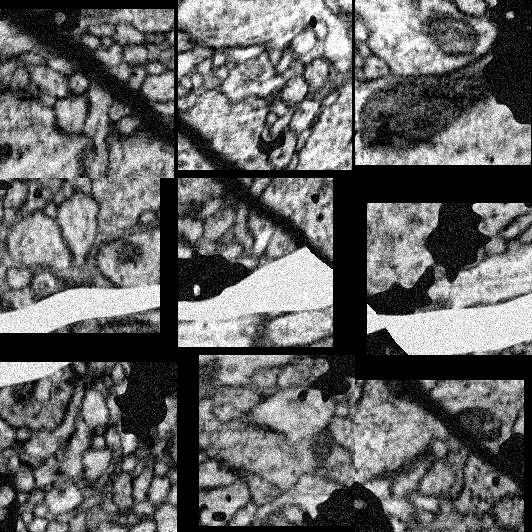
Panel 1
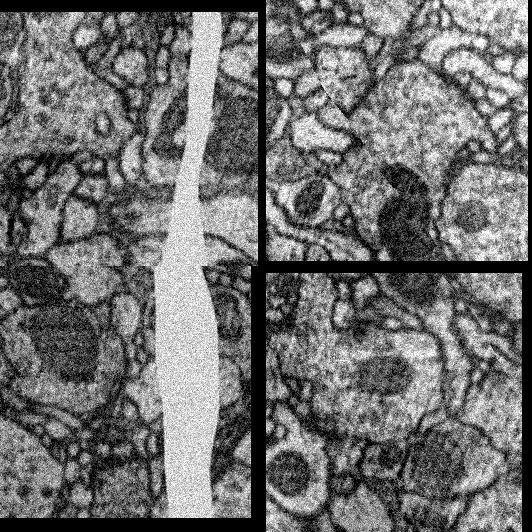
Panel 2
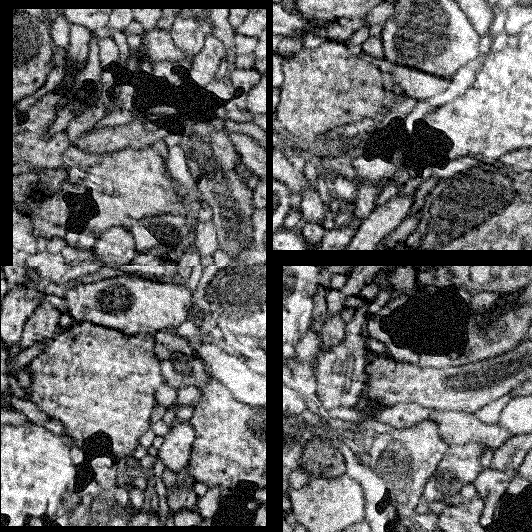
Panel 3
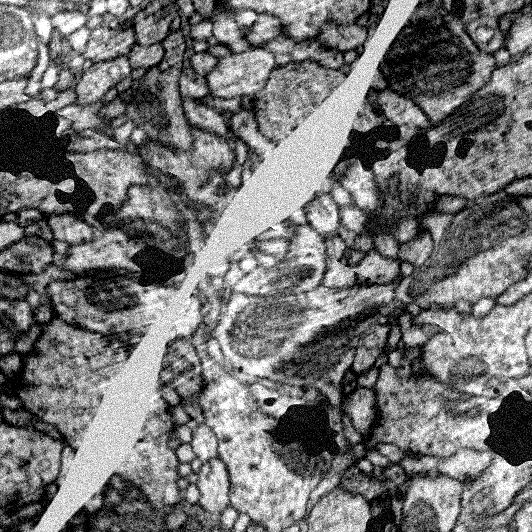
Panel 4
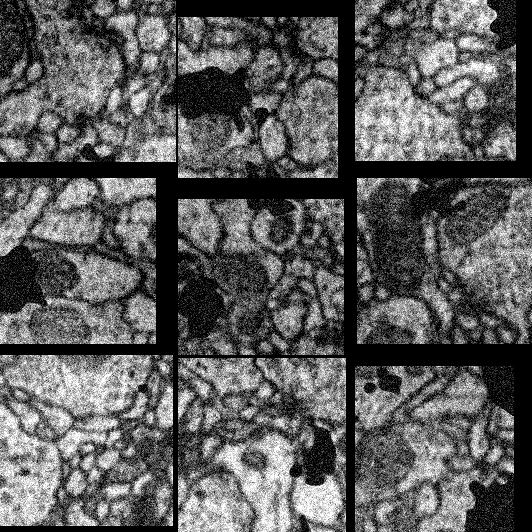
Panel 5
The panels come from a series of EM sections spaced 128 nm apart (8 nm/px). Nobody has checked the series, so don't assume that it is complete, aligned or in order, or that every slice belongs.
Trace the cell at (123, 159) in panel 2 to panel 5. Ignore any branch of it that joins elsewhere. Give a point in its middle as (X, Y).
(139, 103)

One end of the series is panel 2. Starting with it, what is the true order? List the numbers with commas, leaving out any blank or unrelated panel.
2, 5, 3, 4, 1

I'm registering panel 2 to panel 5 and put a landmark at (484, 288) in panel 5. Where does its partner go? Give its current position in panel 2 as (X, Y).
(491, 291)

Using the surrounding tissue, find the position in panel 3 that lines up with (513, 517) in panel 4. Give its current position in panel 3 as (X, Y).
(486, 486)

